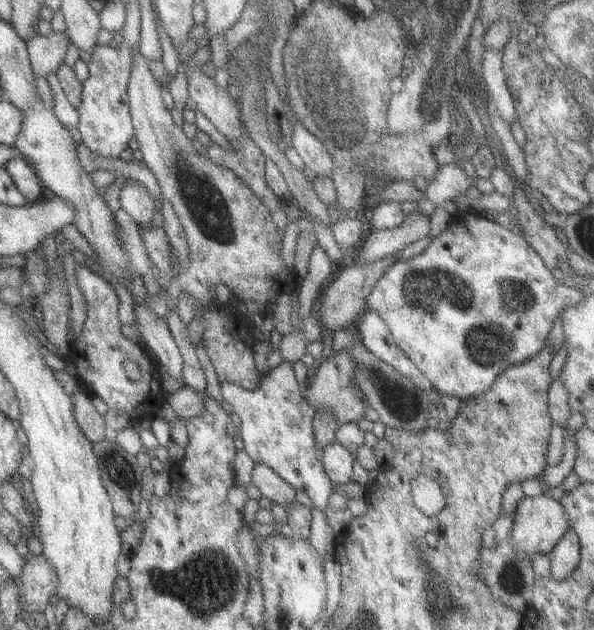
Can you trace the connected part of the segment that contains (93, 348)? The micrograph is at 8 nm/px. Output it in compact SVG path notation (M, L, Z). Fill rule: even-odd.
M79 263L75 269L75 280L85 299L85 312L87 312L79 343L75 343L72 339L70 345L70 356L77 367L77 379L86 384L91 396L99 396L109 408L127 412L135 422L139 416L143 416L137 411L137 408L143 406L143 402L161 400L163 396L159 368L153 365L154 360L144 345L127 339L121 333L122 324L117 317L119 300L112 286L91 268ZM124 360L131 360L137 364L141 374L139 381L133 381L125 375L122 367Z

